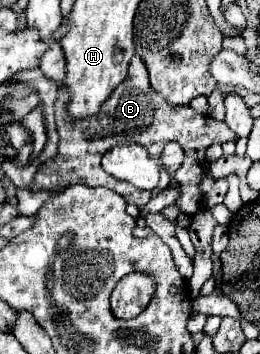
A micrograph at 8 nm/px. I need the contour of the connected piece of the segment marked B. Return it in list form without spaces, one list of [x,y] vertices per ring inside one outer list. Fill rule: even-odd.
[[[139,56],[131,58],[127,80],[113,90],[111,98],[101,106],[101,112],[97,116],[85,118],[85,120],[71,120],[65,114],[67,100],[69,100],[69,94],[59,84],[59,94],[55,100],[55,124],[57,124],[57,132],[59,132],[57,156],[53,156],[53,160],[51,160],[53,164],[49,170],[45,170],[45,164],[41,164],[41,170],[37,170],[37,176],[33,178],[33,184],[29,188],[31,192],[39,192],[39,190],[57,192],[71,184],[105,186],[109,190],[119,192],[129,204],[135,204],[141,208],[149,198],[147,192],[137,190],[129,182],[115,180],[111,174],[103,172],[101,158],[113,144],[133,140],[133,142],[139,142],[141,146],[145,146],[149,156],[153,156],[153,160],[157,160],[163,150],[163,144],[175,140],[185,150],[185,160],[183,160],[181,168],[177,170],[177,174],[173,176],[173,180],[179,186],[179,198],[175,204],[179,206],[181,212],[193,216],[205,204],[205,198],[201,194],[201,178],[209,166],[205,150],[215,140],[221,140],[221,144],[225,144],[229,140],[237,140],[237,136],[227,128],[225,122],[219,122],[207,114],[197,114],[189,106],[171,106],[159,92],[153,92],[153,88],[149,84],[149,74],[147,74],[145,62],[141,62]],[[63,154],[67,154],[65,164],[63,164]]]

